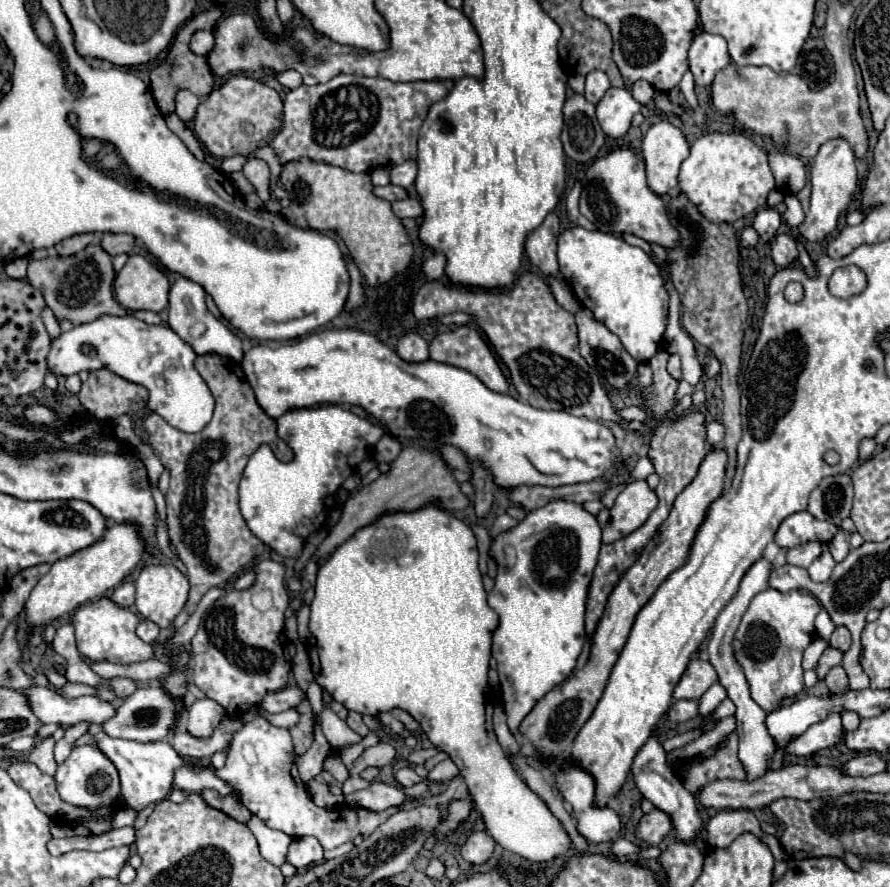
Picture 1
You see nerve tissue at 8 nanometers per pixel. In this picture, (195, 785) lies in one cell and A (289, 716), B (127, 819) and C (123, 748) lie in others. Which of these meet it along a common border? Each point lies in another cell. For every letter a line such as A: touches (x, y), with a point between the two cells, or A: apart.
A: apart
B: apart
C: touches (174, 772)

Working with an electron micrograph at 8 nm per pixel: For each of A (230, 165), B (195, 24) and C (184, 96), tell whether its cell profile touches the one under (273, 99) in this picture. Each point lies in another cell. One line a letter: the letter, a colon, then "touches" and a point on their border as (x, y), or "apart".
A: touches (233, 156)
B: touches (210, 92)
C: touches (195, 111)

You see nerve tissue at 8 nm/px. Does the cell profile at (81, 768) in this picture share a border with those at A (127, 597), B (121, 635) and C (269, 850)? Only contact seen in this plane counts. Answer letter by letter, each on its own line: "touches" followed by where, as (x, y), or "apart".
A: apart
B: apart
C: apart

